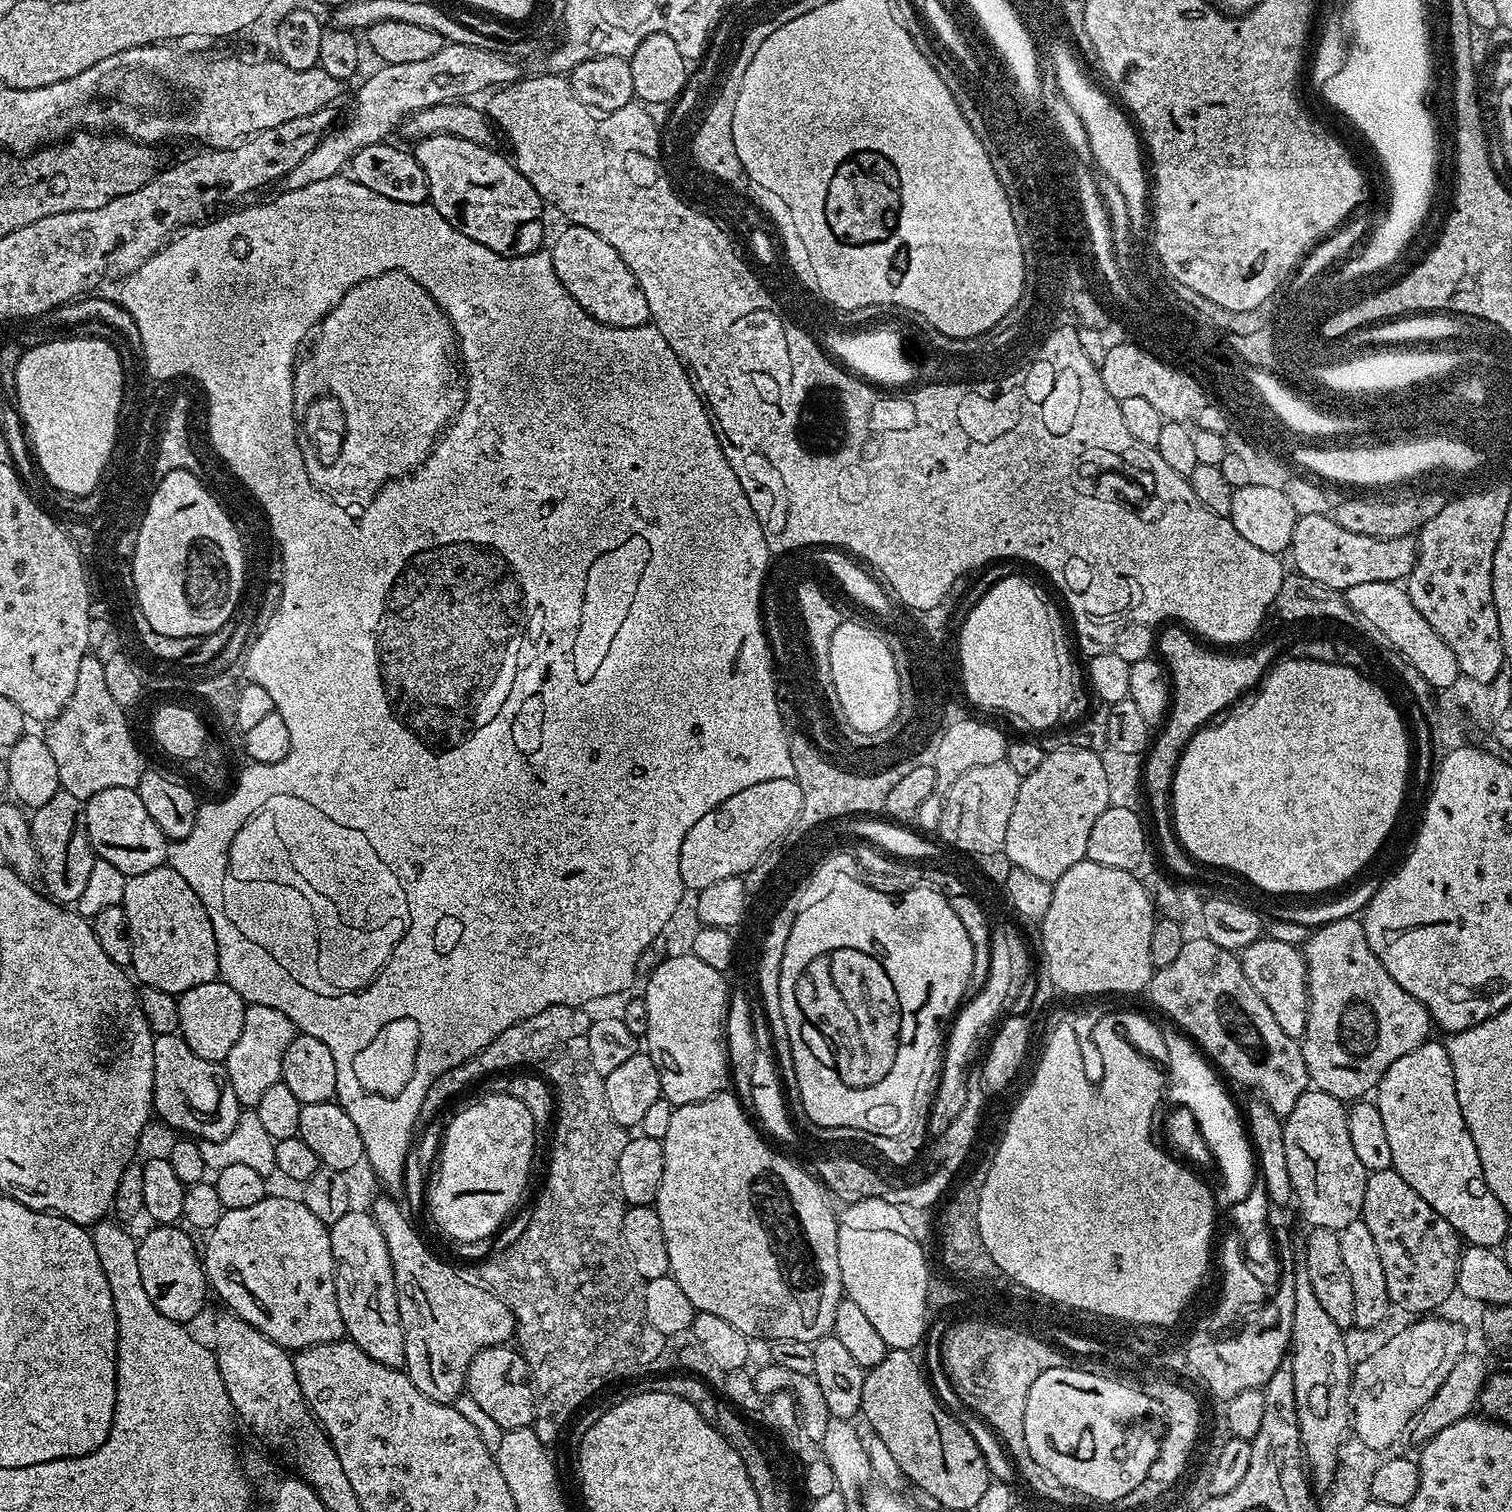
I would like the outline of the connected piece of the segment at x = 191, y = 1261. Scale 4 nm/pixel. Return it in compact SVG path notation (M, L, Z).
M156 1224L136 1245L138 1270L142 1274L142 1286L150 1294L150 1302L166 1318L187 1325L204 1308L204 1299L210 1296L210 1285L204 1274L204 1261L198 1244L187 1236L189 1233L176 1224Z

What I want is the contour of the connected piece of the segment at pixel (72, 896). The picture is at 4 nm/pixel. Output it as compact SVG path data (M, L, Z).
M61 790L54 794L54 798L50 798L50 802L46 802L46 806L37 808L31 813L32 820L30 816L32 841L40 856L40 872L42 877L44 876L45 885L43 884L43 887L51 899L55 900L57 904L65 906L75 905L76 900L82 898L82 890L86 886L90 870L97 859L92 851L92 839L88 837L86 830L84 806L85 801L74 798L74 794Z

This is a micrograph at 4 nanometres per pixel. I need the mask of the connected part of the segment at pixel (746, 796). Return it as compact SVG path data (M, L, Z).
M773 778L771 782L758 782L738 790L738 794L714 806L710 814L698 818L686 838L682 838L682 854L678 858L685 889L699 890L750 872L762 854L776 847L781 832L796 815L800 798L794 778Z

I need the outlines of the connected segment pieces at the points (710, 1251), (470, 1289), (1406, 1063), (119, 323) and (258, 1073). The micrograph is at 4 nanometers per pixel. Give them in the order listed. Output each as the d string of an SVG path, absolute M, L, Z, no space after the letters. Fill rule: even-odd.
M728 1090L706 1098L702 1102L673 1107L670 1114L670 1127L666 1129L664 1139L662 1186L658 1186L654 1205L658 1222L662 1222L662 1234L666 1237L666 1254L670 1254L670 1274L678 1282L678 1286L682 1286L686 1298L690 1298L697 1312L715 1314L718 1318L730 1322L734 1330L742 1330L742 1334L746 1337L757 1336L768 1341L793 1340L813 1345L817 1340L831 1333L834 1326L834 1310L838 1310L838 1302L842 1299L844 1290L838 1266L836 1241L838 1223L836 1224L836 1216L828 1205L829 1197L819 1179L807 1167L799 1168L794 1161L787 1160L780 1152L775 1152L767 1144L769 1141L762 1135L761 1129L752 1120L753 1125L748 1121L747 1114L749 1113L743 1104Z
M383 1195L370 1205L370 1211L382 1230L382 1238L386 1238L386 1250L390 1250L398 1314L404 1331L404 1368L410 1382L414 1382L414 1386L418 1386L426 1398L439 1404L452 1404L465 1391L468 1367L473 1358L484 1348L507 1345L515 1337L516 1319L507 1304L490 1290L476 1286L474 1280L467 1280L446 1261L439 1260L424 1245L423 1238L408 1221L407 1214L392 1201L395 1199L391 1195Z
M1435 1038L1429 1039L1422 1046L1410 1050L1410 1054L1402 1054L1398 1062L1394 1062L1382 1074L1379 1084L1374 1089L1374 1103L1378 1106L1378 1114L1382 1114L1382 1122L1386 1129L1386 1138L1390 1145L1392 1169L1454 1230L1460 1235L1461 1241L1469 1245L1477 1244L1483 1248L1496 1248L1509 1239L1508 1220L1510 1214L1494 1198L1490 1186L1484 1180L1482 1162L1478 1158L1478 1146L1474 1146L1474 1138L1470 1138L1470 1130L1466 1130L1466 1118L1462 1118L1462 1109L1458 1106L1458 1090L1454 1090L1454 1070L1450 1066L1450 1054L1443 1043Z
M88 294L83 298L68 301L45 312L43 316L31 321L32 328L37 332L41 341L58 340L61 338L71 338L73 336L88 336L91 340L103 340L105 344L113 345L116 342L116 351L120 355L120 360L125 366L132 366L137 363L138 357L144 351L142 334L138 334L138 322L130 318L130 314L115 299L103 300L100 296ZM116 332L122 332L115 340Z
M249 1004L244 1010L244 1021L242 1022L242 1034L238 1034L238 1042L230 1049L230 1054L222 1062L225 1072L228 1073L230 1086L234 1086L234 1098L238 1098L241 1109L256 1109L258 1102L262 1102L262 1094L270 1090L270 1086L281 1083L282 1058L286 1058L286 1046L298 1034L296 1025L286 1018L280 1010L274 1010L274 1006L258 1006Z

